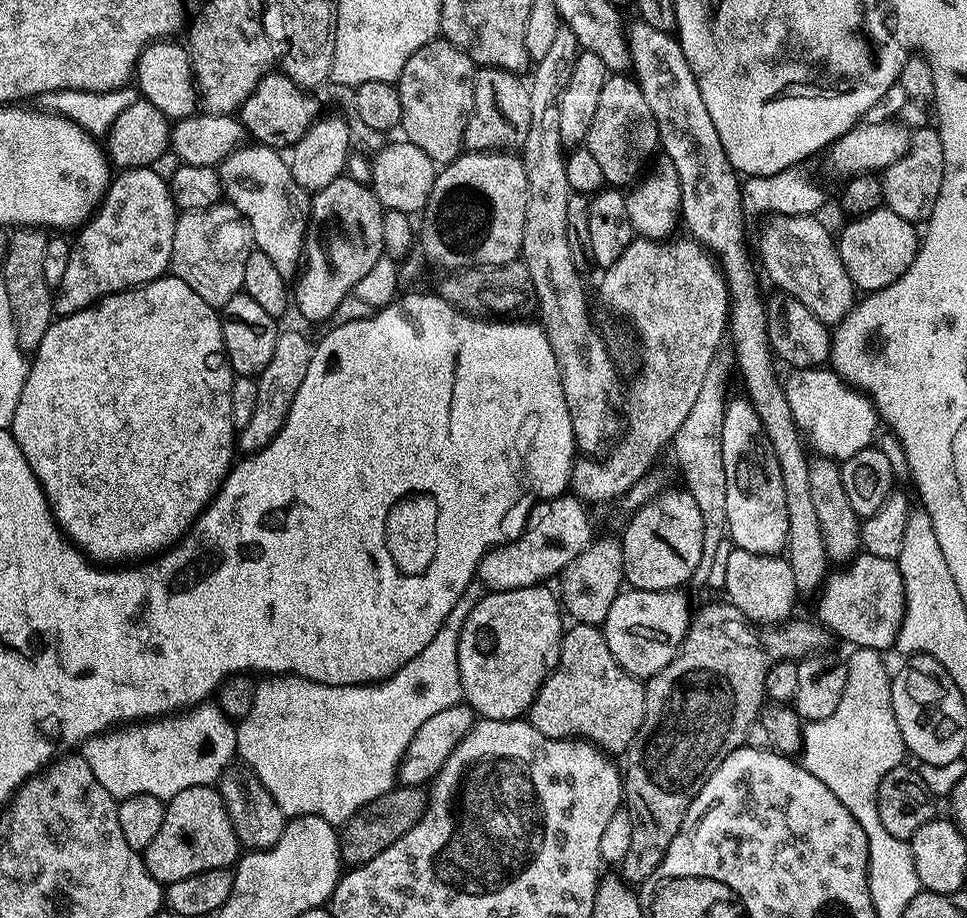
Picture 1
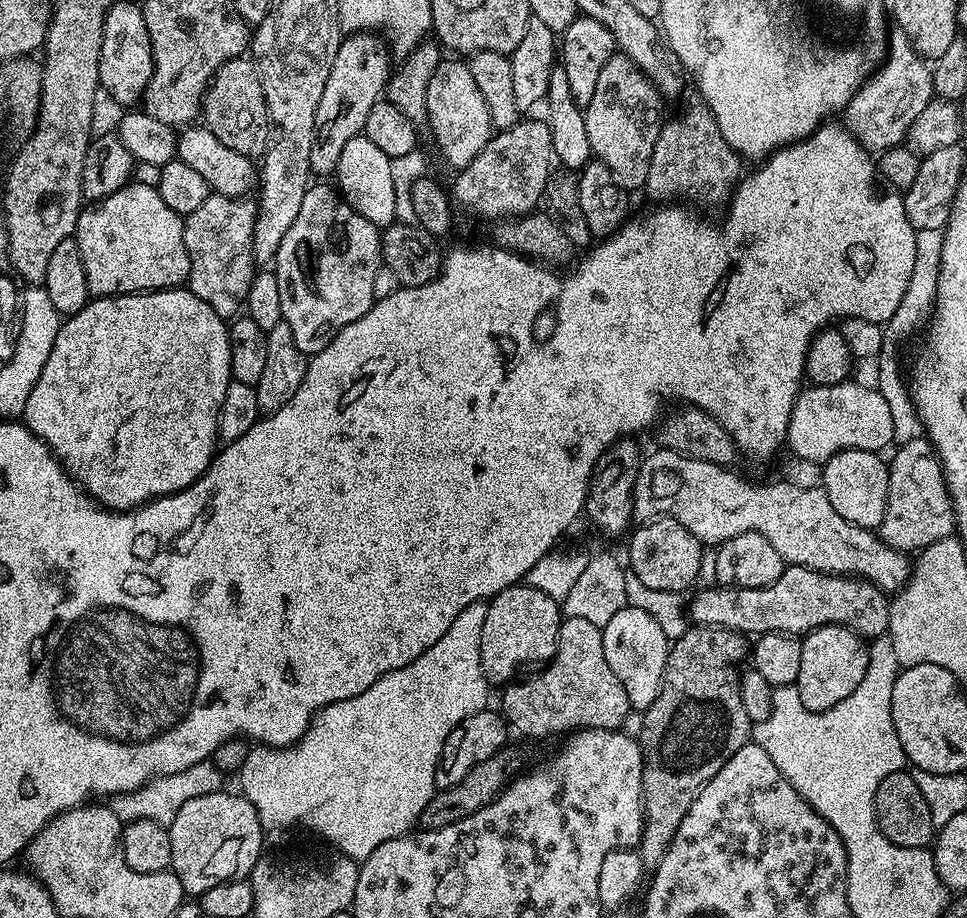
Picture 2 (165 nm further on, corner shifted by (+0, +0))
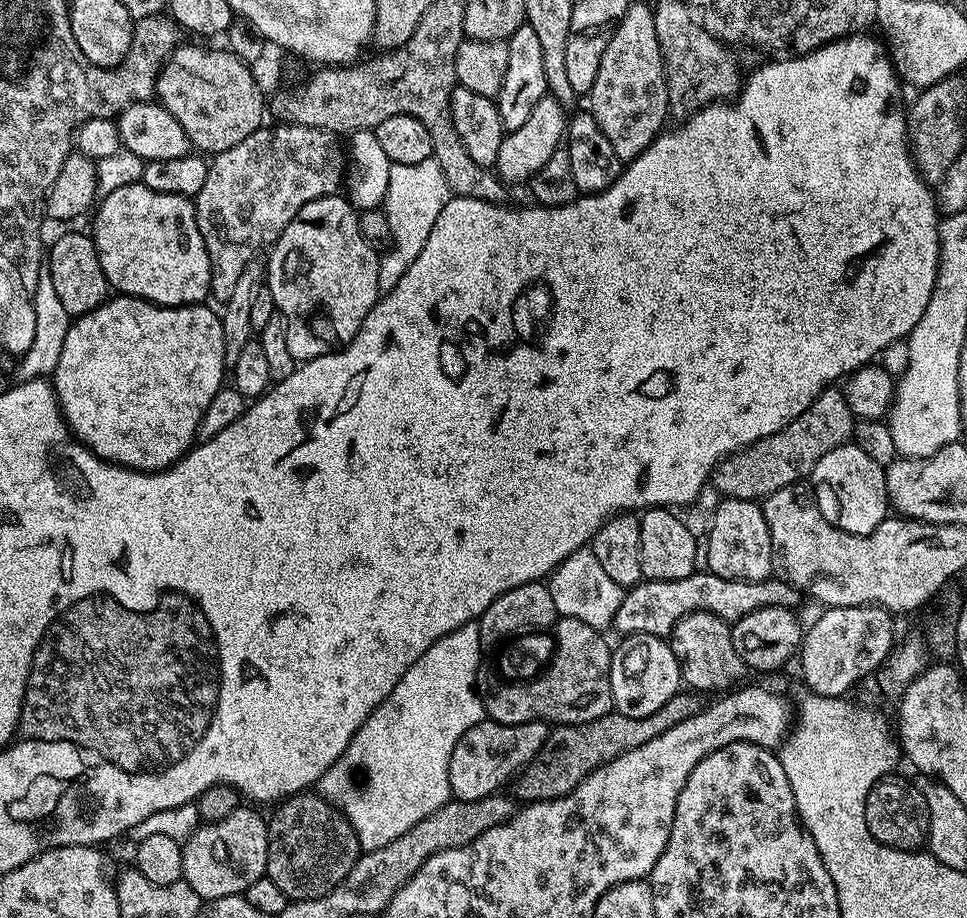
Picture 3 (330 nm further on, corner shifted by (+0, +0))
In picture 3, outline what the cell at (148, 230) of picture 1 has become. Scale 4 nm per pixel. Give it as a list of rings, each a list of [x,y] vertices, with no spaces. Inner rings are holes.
[[[143,182],[122,186],[122,190],[114,190],[114,194],[103,197],[95,209],[96,221],[92,224],[90,235],[98,250],[98,262],[102,262],[102,274],[106,274],[109,289],[126,296],[137,296],[139,300],[149,300],[152,304],[162,304],[165,308],[177,308],[183,304],[202,304],[209,299],[210,286],[210,254],[206,254],[206,242],[202,242],[202,234],[196,221],[196,205],[189,197],[178,194],[162,194],[158,190],[150,190]]]

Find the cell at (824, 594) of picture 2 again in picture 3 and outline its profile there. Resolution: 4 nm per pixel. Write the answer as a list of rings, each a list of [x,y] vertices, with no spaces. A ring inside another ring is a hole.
[[[697,570],[686,578],[677,580],[649,580],[641,579],[640,583],[627,589],[622,602],[616,611],[614,621],[615,631],[620,631],[621,637],[633,636],[634,634],[654,634],[655,636],[671,637],[672,627],[686,614],[691,612],[709,612],[718,618],[734,622],[754,610],[762,610],[766,606],[778,606],[779,608],[797,607],[796,603],[802,600],[801,593],[783,578],[769,578],[758,582],[746,582],[745,580],[731,580],[730,578],[718,578],[718,574],[707,570]]]

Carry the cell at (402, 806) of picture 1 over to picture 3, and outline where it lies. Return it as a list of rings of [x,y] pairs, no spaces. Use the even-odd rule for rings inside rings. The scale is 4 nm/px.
[[[681,690],[674,694],[674,698],[670,698],[670,702],[666,702],[666,706],[662,706],[662,710],[654,710],[654,714],[646,714],[646,718],[626,718],[626,714],[618,714],[613,710],[602,718],[594,718],[585,724],[561,724],[553,727],[542,750],[538,750],[534,759],[511,781],[511,795],[524,804],[537,804],[570,794],[590,773],[606,762],[630,750],[638,750],[638,746],[646,746],[650,738],[666,734],[670,726],[678,726],[678,722],[686,722],[686,718],[697,716],[702,707],[700,700],[701,693]]]

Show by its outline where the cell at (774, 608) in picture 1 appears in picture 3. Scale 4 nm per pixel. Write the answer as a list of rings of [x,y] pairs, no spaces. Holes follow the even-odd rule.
[[[756,500],[719,501],[712,525],[708,528],[708,549],[702,556],[708,559],[707,571],[718,574],[718,578],[758,582],[769,579],[774,572],[774,553],[770,526],[766,526],[763,507]],[[773,568],[773,572],[772,572]]]

